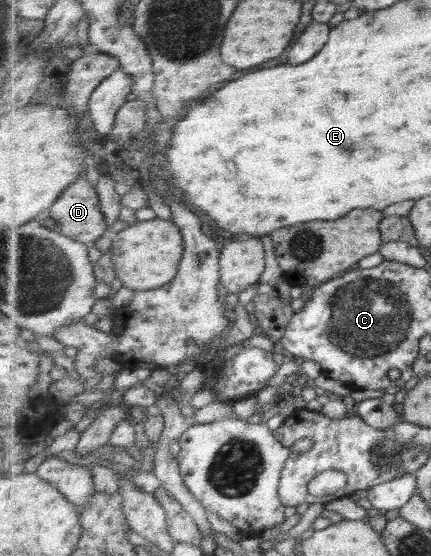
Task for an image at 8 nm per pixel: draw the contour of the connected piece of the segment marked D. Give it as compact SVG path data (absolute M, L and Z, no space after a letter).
M85 173L65 193L61 194L61 198L51 206L48 214L56 221L62 234L69 236L70 239L90 245L99 237L106 236L109 229L106 216L101 210L101 199L97 189L84 179L84 175Z

